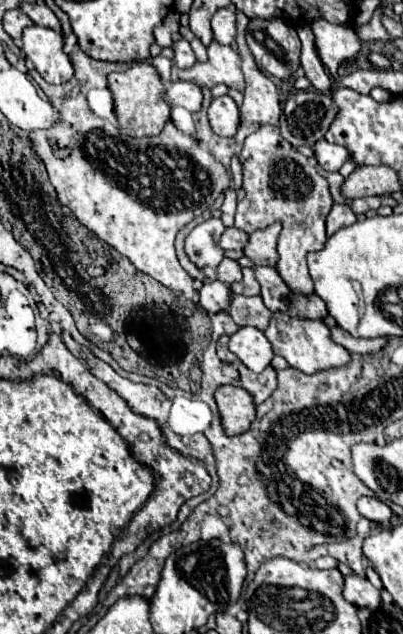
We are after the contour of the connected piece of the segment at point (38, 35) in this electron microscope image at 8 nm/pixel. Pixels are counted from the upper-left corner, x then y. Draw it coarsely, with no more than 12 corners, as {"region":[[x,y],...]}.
{"region":[[39,25],[21,49],[47,83],[73,77],[61,33]]}

